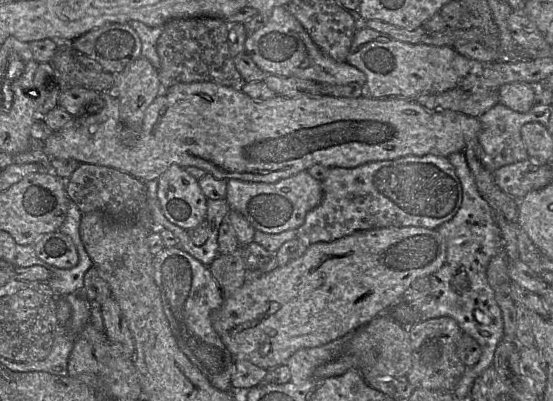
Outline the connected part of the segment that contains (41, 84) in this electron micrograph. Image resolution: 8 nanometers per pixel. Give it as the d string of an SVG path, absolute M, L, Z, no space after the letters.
M39 63L33 78L37 91L35 98L36 120L42 120L51 110L58 107L58 98L61 93L57 83L52 84L54 69L49 63Z

